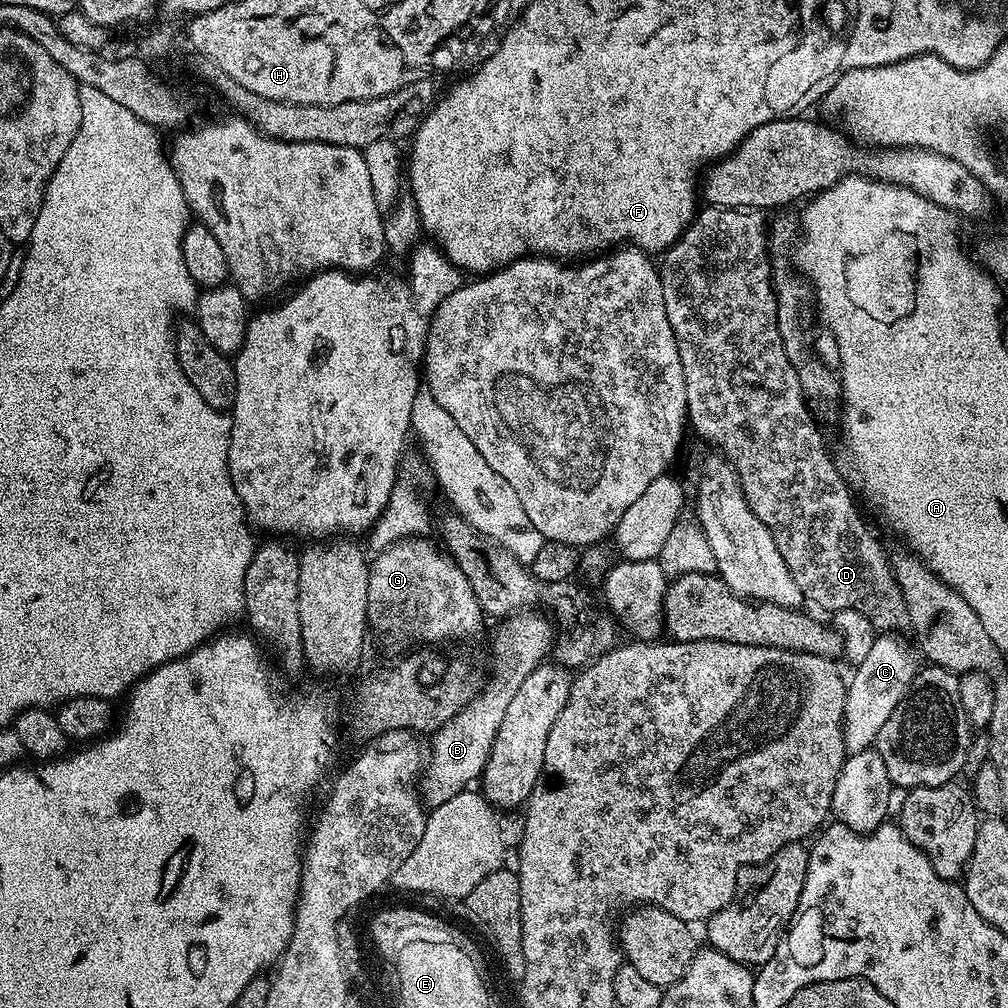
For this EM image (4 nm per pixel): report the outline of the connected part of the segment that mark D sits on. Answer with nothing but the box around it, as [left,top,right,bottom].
[658,206,908,634]

